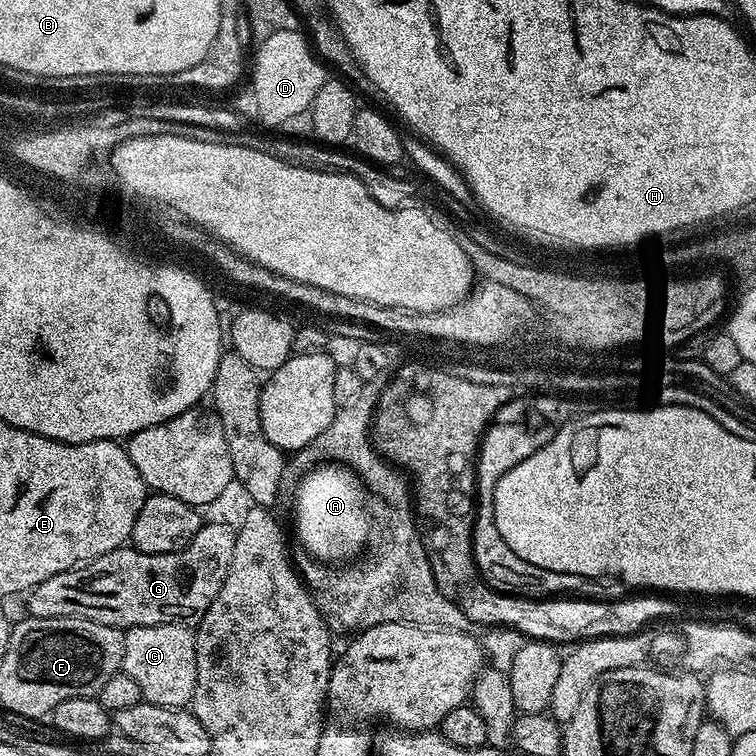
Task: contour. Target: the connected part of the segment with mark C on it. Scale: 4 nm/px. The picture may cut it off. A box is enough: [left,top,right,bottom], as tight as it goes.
[123,623,198,708]

